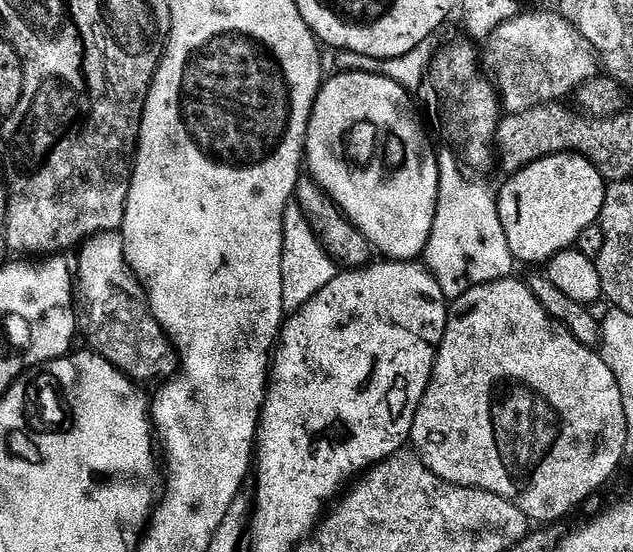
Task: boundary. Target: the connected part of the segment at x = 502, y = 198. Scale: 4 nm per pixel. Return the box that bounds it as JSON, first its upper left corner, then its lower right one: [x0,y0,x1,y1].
[498,151,607,261]

